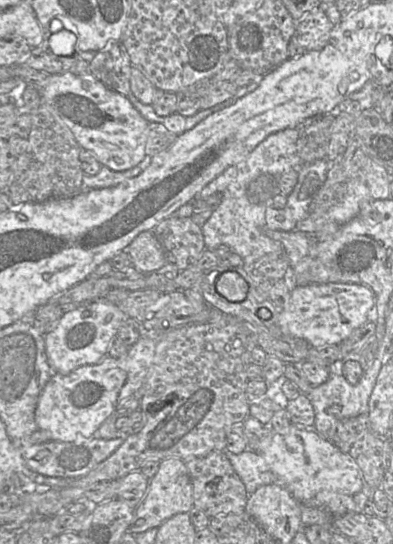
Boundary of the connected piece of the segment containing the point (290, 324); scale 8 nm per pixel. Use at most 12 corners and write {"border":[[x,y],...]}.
{"border":[[361,284],[295,285],[284,336],[337,346],[368,322]]}

